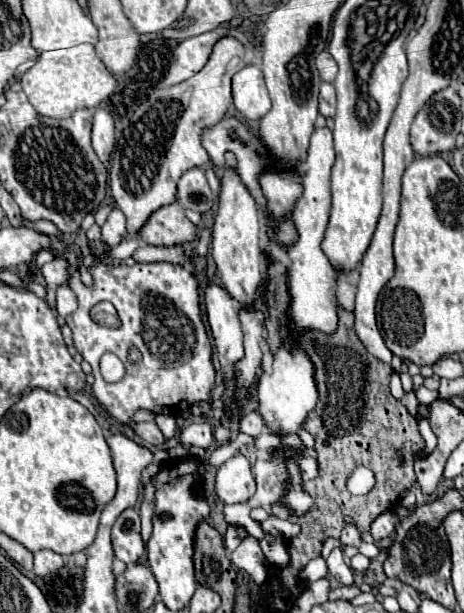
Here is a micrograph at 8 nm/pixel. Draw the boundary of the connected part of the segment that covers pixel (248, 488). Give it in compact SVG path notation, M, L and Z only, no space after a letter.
M238 453L218 467L216 495L224 503L246 503L256 491L248 459Z

